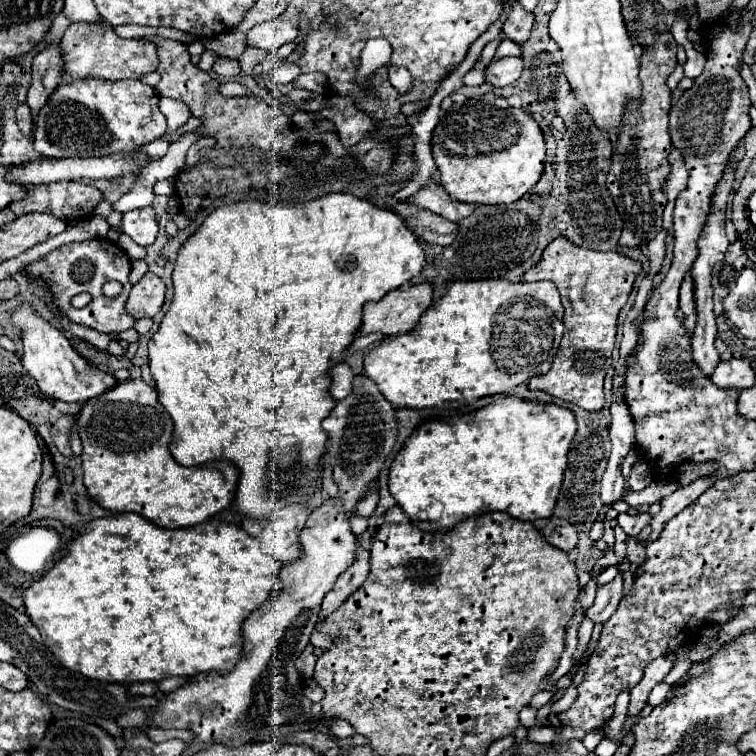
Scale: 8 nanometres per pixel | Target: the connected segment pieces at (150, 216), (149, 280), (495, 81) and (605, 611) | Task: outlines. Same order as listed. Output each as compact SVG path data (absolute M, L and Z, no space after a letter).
M141 207L141 209L127 211L123 215L121 231L125 231L137 245L149 247L157 239L157 233L159 233L159 223L155 219L153 207Z
M147 271L141 277L141 281L137 285L133 285L125 309L133 319L153 317L161 309L163 299L165 299L163 281L155 273Z
M503 57L495 59L485 67L485 81L495 87L511 85L521 77L523 59L521 57Z
M613 579L611 583L597 589L595 603L587 609L587 617L593 619L593 623L605 623L617 609L621 597L623 597L623 579Z

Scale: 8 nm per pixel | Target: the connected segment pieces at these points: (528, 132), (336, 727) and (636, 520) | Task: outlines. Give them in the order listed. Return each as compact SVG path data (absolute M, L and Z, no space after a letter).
M485 99L451 105L433 131L433 159L445 191L463 203L513 203L541 177L545 141L537 121L523 109Z
M331 721L329 729L333 735L337 735L341 739L351 739L355 735L355 729L347 721Z
M621 513L617 517L617 523L619 527L627 533L627 535L633 535L637 537L637 533L647 527L651 521L651 515L649 513L637 513L637 515L631 516L628 513Z

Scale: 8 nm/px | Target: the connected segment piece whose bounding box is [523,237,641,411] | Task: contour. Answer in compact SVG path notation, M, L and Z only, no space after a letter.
M557 237L545 247L541 261L523 275L523 281L547 279L557 285L565 307L565 333L549 373L533 377L529 389L547 391L549 395L571 401L585 411L599 411L605 405L603 379L611 367L617 315L627 303L639 273L641 263L617 251L583 249L565 237Z

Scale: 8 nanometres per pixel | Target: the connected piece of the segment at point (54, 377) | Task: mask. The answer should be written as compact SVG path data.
M21 303L13 315L11 321L15 329L21 333L23 341L23 365L25 369L37 379L39 389L45 393L49 401L61 399L61 401L73 401L73 403L83 403L87 399L93 399L107 389L111 389L117 383L117 377L99 369L89 367L81 355L71 347L69 339L59 331L55 325L51 325L41 313L37 313L29 303Z

